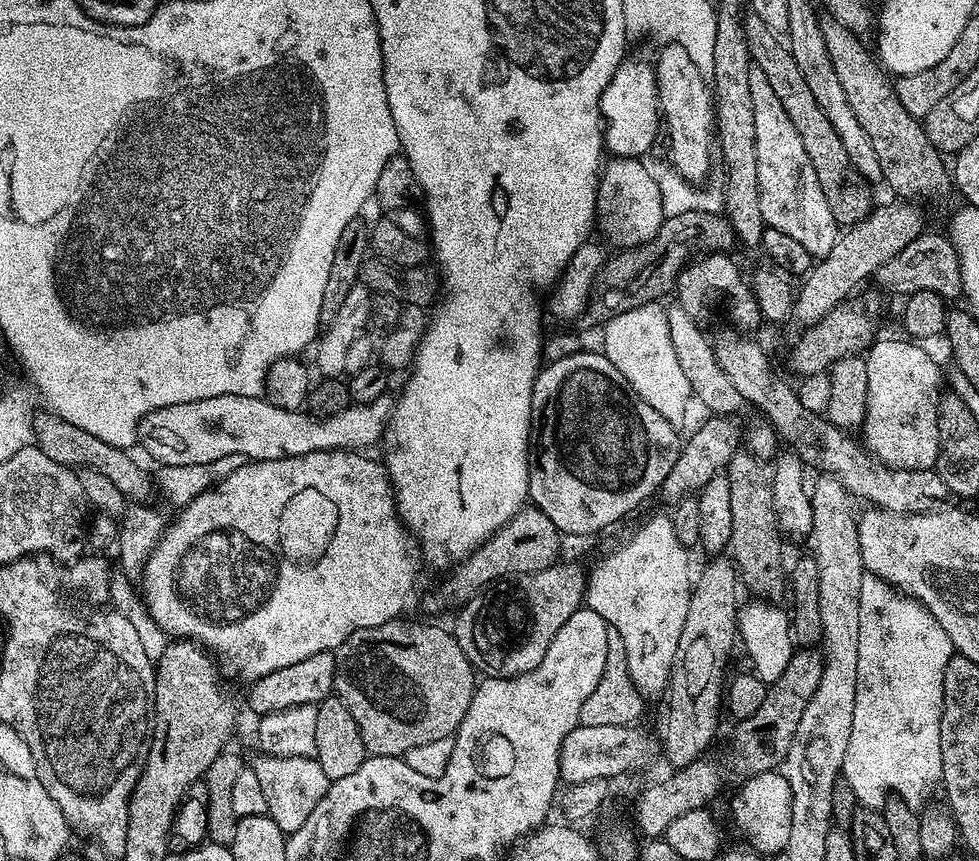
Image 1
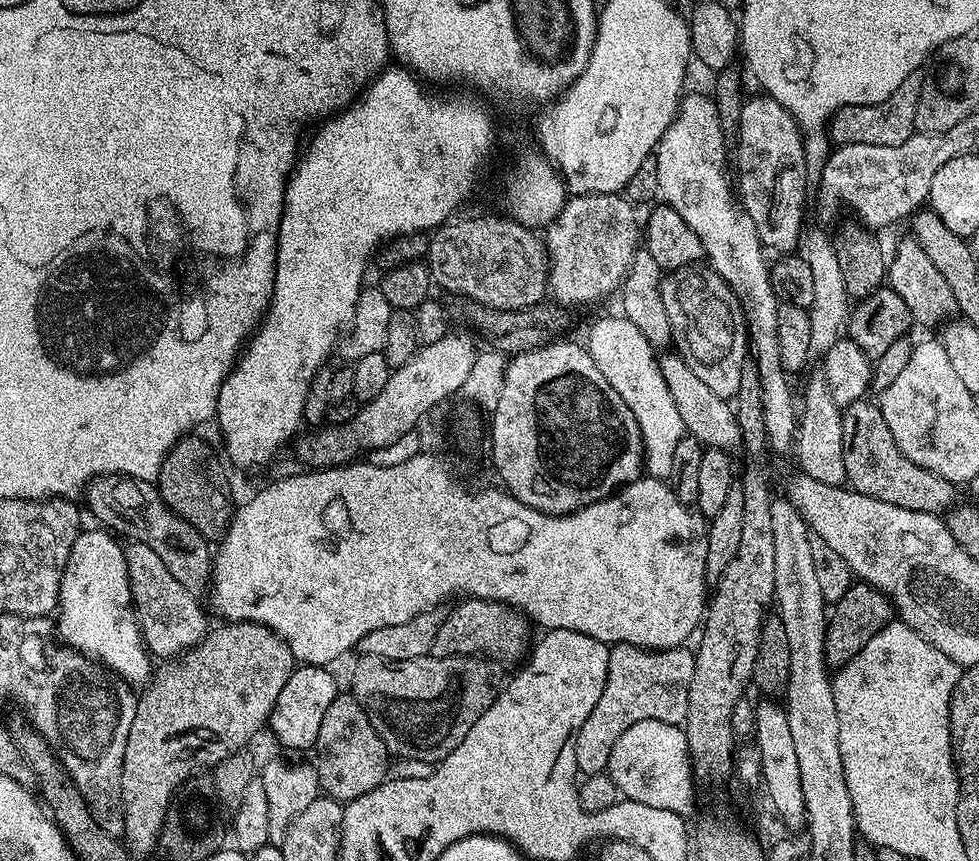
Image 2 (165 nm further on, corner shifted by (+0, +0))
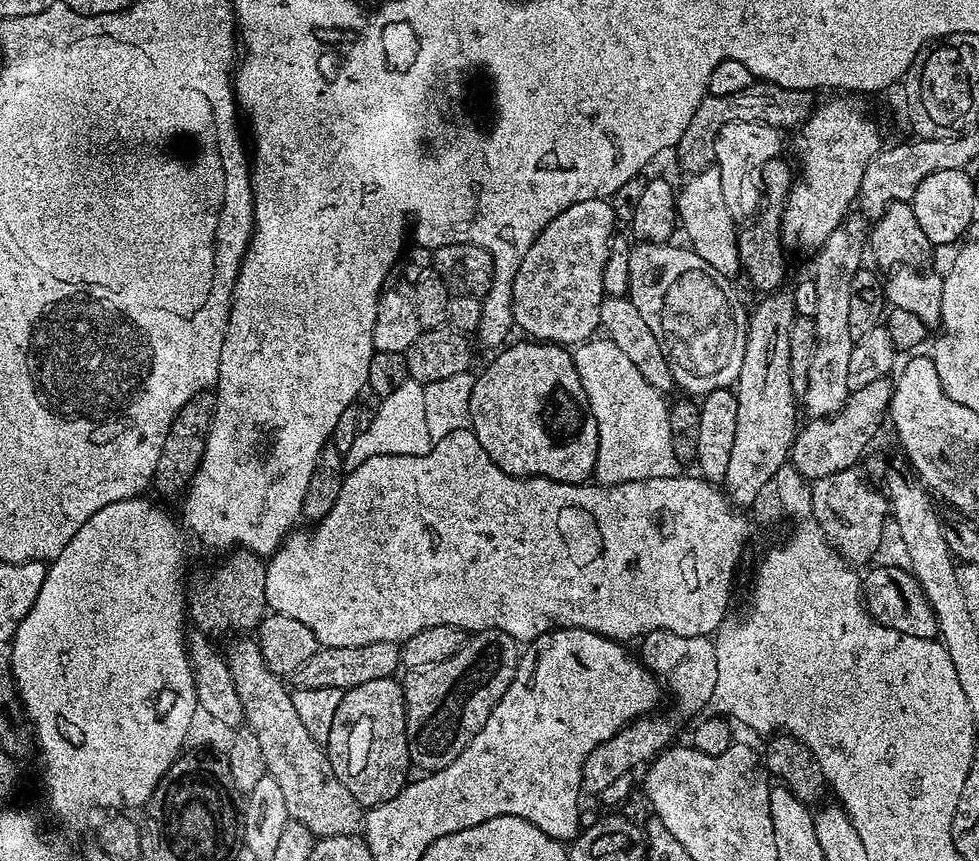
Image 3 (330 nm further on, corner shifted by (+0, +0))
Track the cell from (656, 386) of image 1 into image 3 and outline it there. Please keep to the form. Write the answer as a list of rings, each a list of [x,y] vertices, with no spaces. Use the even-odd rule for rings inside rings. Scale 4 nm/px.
[[[593,338],[575,345],[572,361],[576,363],[588,409],[596,419],[595,483],[611,486],[681,475],[682,461],[674,454],[670,438],[669,405],[664,404],[665,397],[638,374],[638,366],[607,338]]]

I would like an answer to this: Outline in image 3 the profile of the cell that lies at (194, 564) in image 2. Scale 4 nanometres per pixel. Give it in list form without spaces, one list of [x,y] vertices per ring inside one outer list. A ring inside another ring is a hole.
[[[236,638],[228,644],[226,659],[230,678],[234,678],[234,686],[238,690],[238,698],[242,698],[242,710],[244,711],[244,724],[258,738],[258,746],[262,750],[264,759],[264,770],[267,775],[278,782],[282,790],[282,798],[286,798],[286,810],[291,819],[298,821],[306,830],[312,832],[313,837],[323,838],[325,836],[355,836],[361,831],[364,822],[364,812],[360,803],[338,782],[334,770],[328,761],[328,753],[314,738],[310,738],[310,733],[306,726],[298,719],[298,714],[294,710],[292,692],[284,689],[281,677],[275,676],[266,666],[259,643],[255,639]]]

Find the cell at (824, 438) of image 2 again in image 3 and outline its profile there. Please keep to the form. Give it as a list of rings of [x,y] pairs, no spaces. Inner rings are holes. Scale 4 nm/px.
[[[849,223],[835,228],[826,242],[815,253],[816,289],[818,290],[818,310],[812,315],[816,331],[814,358],[810,358],[810,374],[806,382],[806,394],[802,398],[802,408],[812,418],[827,418],[843,406],[848,397],[846,369],[850,366],[850,350],[854,343],[850,334],[850,290],[854,274],[862,270],[860,264],[866,260],[866,236],[859,228]]]

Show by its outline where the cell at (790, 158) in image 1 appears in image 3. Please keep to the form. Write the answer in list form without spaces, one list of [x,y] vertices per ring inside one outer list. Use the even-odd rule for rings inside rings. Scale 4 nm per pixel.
[[[741,120],[730,122],[718,130],[718,138],[712,147],[714,167],[722,178],[722,198],[726,198],[726,210],[730,210],[734,218],[752,218],[757,215],[762,204],[762,192],[758,185],[764,167],[781,155],[780,136],[781,129]]]

